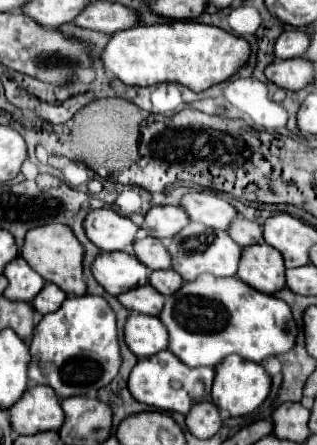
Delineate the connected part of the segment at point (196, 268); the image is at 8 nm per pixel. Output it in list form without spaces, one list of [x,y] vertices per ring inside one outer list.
[[[191,221],[181,233],[177,233],[173,239],[165,241],[171,257],[173,257],[173,269],[185,279],[185,281],[195,281],[201,273],[211,273],[215,277],[231,277],[237,275],[239,269],[239,257],[241,257],[241,247],[229,237],[225,231],[211,229],[203,223]]]

